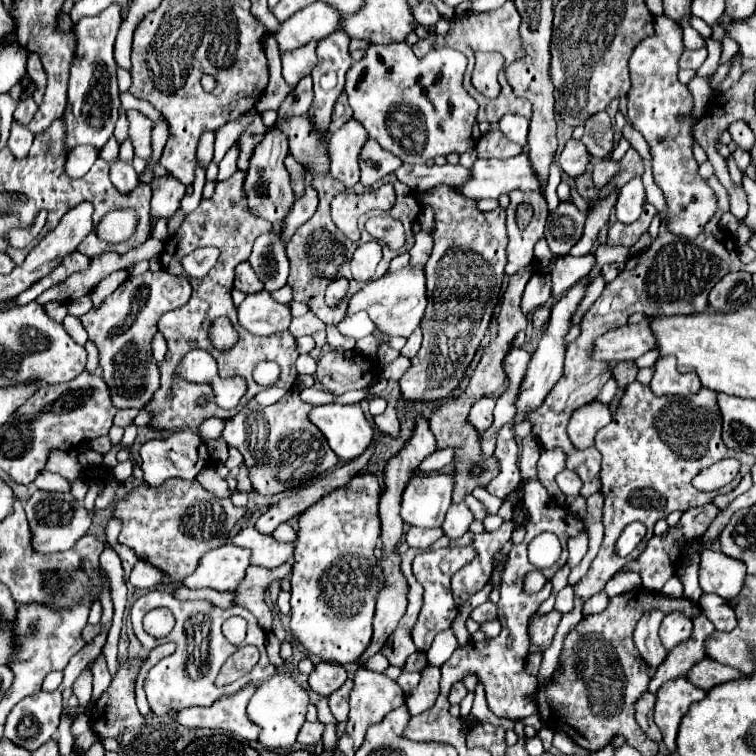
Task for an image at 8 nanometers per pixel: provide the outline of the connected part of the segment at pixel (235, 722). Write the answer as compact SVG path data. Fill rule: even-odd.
M247 684L233 696L225 696L211 704L209 708L187 708L177 714L179 724L189 728L210 728L231 732L240 741L256 741L259 738L259 726L247 718L247 702L255 694L257 686Z

